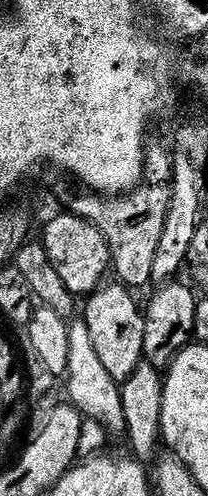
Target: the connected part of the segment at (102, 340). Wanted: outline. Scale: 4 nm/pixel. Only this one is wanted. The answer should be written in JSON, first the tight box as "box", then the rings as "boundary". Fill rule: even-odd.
{"box":[83,283,146,383],"boundary":[[[120,283],[112,284],[98,288],[86,300],[90,301],[85,305],[83,320],[89,328],[91,343],[95,343],[95,355],[99,355],[99,363],[107,367],[107,375],[111,375],[113,381],[124,383],[128,377],[135,375],[137,369],[142,368],[146,360],[145,319],[142,310],[137,310],[133,302],[134,294]]]}

